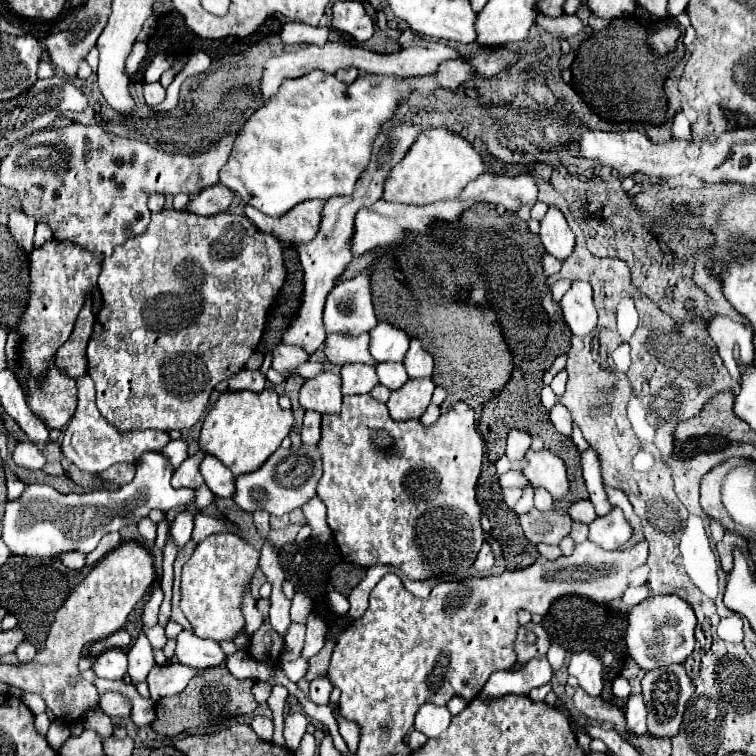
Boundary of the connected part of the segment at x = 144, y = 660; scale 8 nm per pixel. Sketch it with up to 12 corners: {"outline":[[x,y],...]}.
{"outline":[[140,632],[128,652],[132,682],[154,668],[152,644]]}

